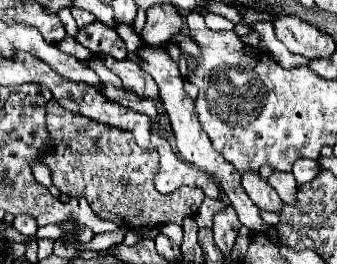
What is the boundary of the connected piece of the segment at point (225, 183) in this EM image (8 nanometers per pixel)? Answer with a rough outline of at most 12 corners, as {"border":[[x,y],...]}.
{"border":[[164,47],[138,51],[168,113],[176,149],[212,175],[252,233],[268,225],[240,173],[210,143],[178,63]]}

